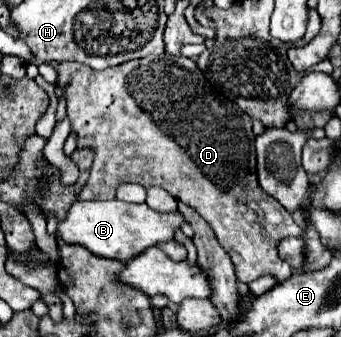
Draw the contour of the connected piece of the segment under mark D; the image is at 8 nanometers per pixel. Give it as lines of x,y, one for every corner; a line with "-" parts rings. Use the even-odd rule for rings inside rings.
171,54
159,58
147,56
101,72
95,72
81,62
61,62
57,68
57,86
65,94
67,116
71,132
77,136
77,148
89,148
95,154
89,180
77,200
113,200
117,186
123,182
135,182
145,188
161,186
173,198
195,208
213,228
219,244
235,264
237,280
249,284
261,276
273,276
277,282
283,282
293,274
293,268
281,260
277,246
281,238
301,236
303,228
259,186
251,118
237,108
235,102
219,94
193,60
-
203,110
227,110
227,114
223,118
203,120

